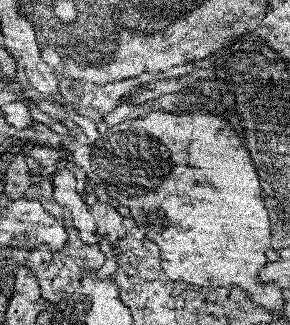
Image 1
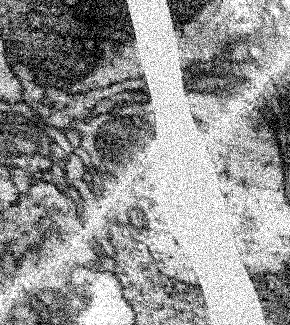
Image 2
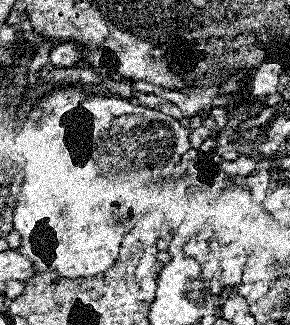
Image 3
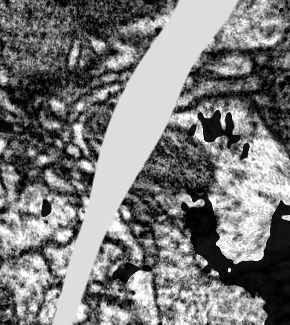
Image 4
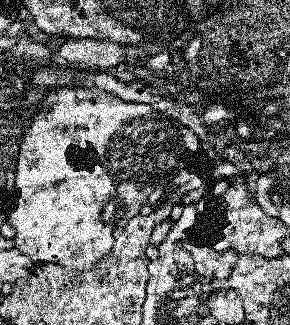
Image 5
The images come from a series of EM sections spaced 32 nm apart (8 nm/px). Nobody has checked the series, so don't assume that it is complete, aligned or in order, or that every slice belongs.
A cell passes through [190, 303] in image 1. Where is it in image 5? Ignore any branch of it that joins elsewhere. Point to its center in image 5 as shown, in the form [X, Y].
[102, 308]

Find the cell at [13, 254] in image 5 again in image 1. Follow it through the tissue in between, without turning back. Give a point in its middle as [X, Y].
[288, 274]

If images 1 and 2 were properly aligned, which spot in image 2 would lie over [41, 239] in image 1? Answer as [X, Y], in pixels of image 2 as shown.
[55, 224]

